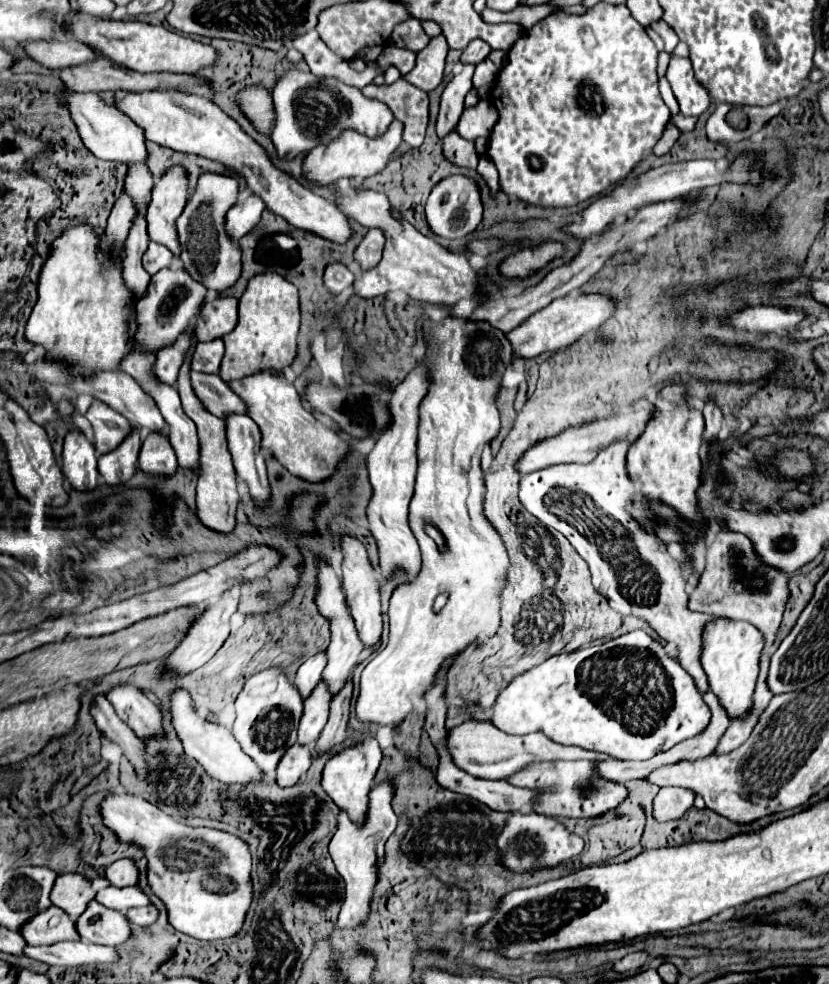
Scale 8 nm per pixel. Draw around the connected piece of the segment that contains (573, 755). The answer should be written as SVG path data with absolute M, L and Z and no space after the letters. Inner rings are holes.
M470 720L448 732L448 748L450 748L450 754L456 760L458 768L462 768L464 772L468 772L476 778L496 778L496 780L506 778L506 776L512 776L512 774L520 772L522 768L526 768L534 762L552 762L552 760L604 762L604 760L618 760L618 758L612 758L612 756L606 756L606 754L600 754L600 752L590 752L590 750L578 748L578 746L564 746L564 744L552 742L546 736L542 736L540 732L524 734L524 736L512 736L512 734L506 734L506 732L500 730L500 750L496 748L496 752L488 756L488 762L484 762L484 752L482 752L482 758L480 758L480 752L470 752L470 738L468 738L470 730L468 730L468 726L470 726Z

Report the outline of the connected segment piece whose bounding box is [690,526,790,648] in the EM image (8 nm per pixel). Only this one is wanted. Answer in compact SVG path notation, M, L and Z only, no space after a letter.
M724 526L708 546L706 568L698 588L690 596L690 608L712 616L728 616L754 624L764 634L764 648L770 648L776 640L776 632L790 598L788 582L790 574L762 562L746 534L732 532Z

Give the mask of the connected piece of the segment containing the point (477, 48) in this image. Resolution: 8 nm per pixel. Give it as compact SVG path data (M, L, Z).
M476 38L476 40L472 40L466 48L464 48L464 52L462 52L462 62L464 64L478 64L478 62L482 62L488 54L490 54L490 46L484 42L484 40L480 40L480 38Z

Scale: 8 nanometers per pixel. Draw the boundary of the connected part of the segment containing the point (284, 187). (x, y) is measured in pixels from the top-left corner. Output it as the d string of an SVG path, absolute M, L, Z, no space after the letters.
M132 92L124 100L116 100L116 106L126 112L144 132L146 140L158 142L178 152L204 156L208 160L220 162L242 176L248 188L264 200L264 204L286 218L292 226L316 232L332 242L344 244L348 234L352 234L348 218L338 212L338 208L314 194L310 188L300 184L292 174L282 172L274 166L266 148L260 146L254 138L250 138L236 120L232 120L224 110L216 108L216 104L208 100L200 100L200 96L186 96L180 92Z

